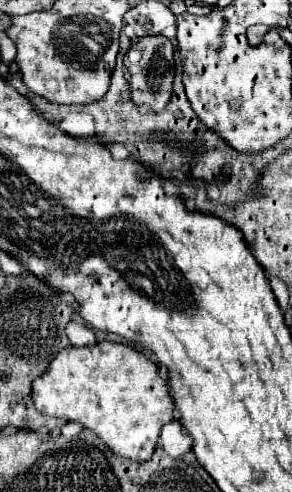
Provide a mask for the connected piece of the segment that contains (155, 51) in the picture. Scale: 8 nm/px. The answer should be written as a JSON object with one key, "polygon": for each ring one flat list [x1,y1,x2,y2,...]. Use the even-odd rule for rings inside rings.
{"polygon":[[166,36,136,38,124,56,124,66,130,72,128,84,130,84,132,102,140,108,150,108,154,112,164,110,164,106,172,98,172,86,174,86,174,74,176,74,172,42]]}

